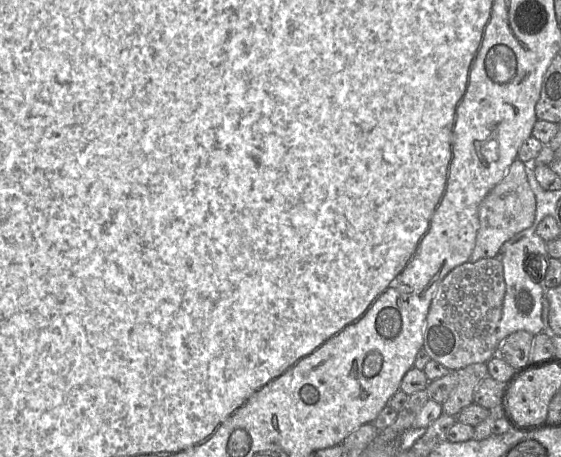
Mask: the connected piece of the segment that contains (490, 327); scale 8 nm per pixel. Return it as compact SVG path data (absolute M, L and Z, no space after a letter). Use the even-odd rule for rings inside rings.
M499 257L468 261L451 271L438 286L427 314L423 348L430 358L450 371L458 371L498 355L497 328L505 291Z

